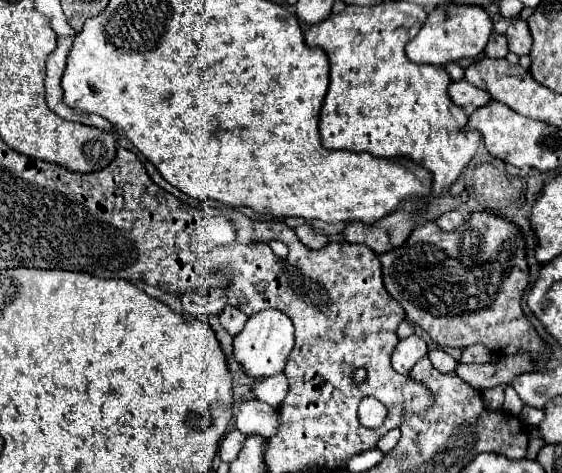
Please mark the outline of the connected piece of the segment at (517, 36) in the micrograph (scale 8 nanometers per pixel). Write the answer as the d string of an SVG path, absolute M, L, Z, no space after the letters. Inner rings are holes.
M513 19L505 35L507 35L507 41L509 41L509 51L513 51L519 57L529 53L529 49L531 49L531 33L529 33L527 21Z

